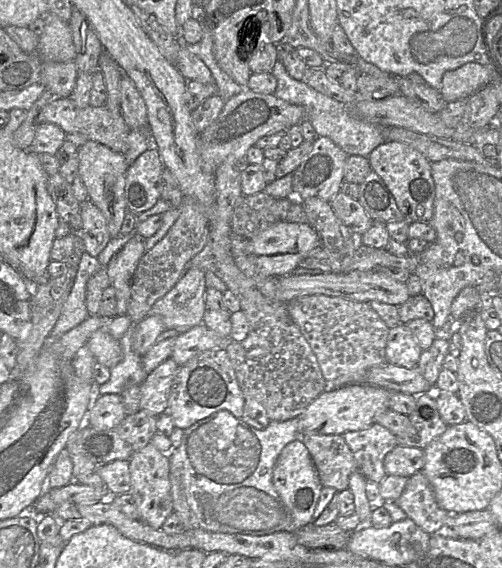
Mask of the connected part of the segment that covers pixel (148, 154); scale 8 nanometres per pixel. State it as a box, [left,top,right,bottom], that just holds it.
[124,149,164,212]

